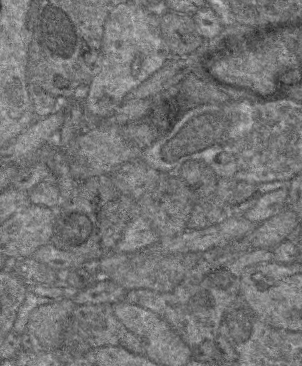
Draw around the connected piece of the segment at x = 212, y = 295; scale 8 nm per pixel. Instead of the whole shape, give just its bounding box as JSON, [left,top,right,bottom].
[125,250,274,348]

